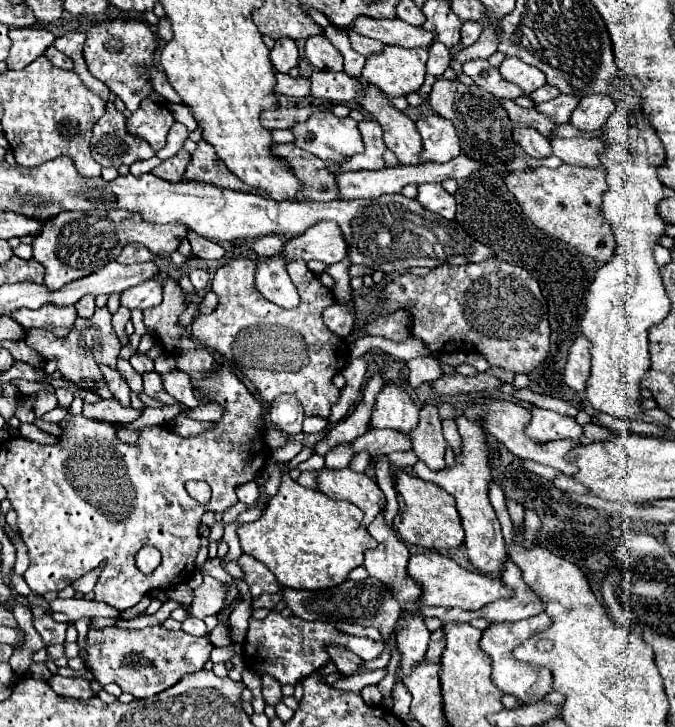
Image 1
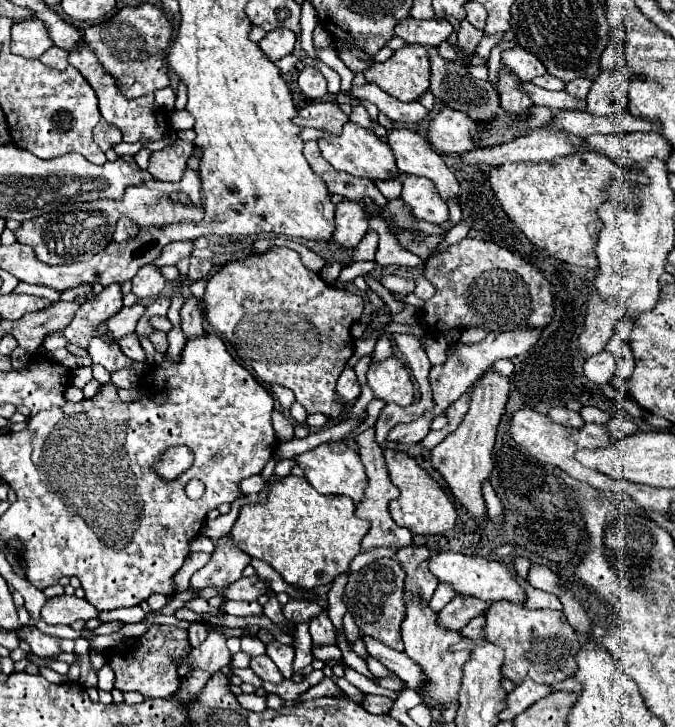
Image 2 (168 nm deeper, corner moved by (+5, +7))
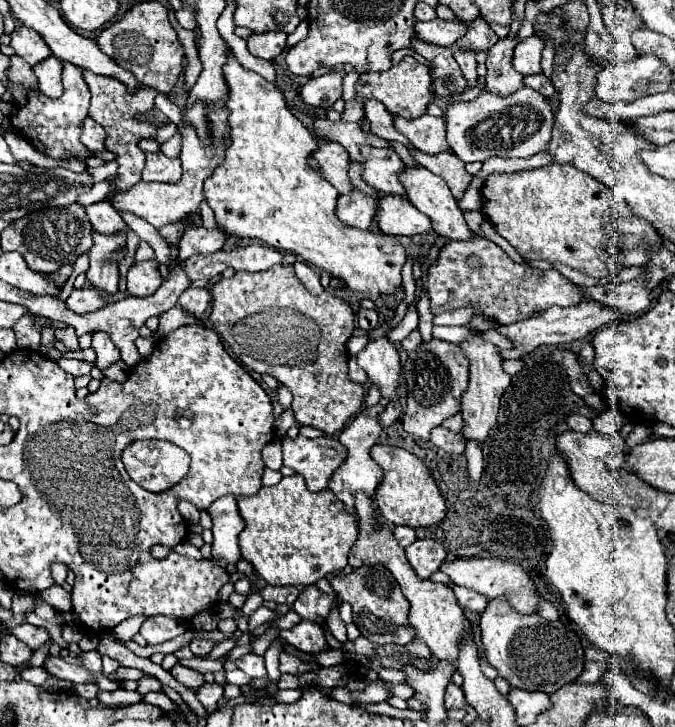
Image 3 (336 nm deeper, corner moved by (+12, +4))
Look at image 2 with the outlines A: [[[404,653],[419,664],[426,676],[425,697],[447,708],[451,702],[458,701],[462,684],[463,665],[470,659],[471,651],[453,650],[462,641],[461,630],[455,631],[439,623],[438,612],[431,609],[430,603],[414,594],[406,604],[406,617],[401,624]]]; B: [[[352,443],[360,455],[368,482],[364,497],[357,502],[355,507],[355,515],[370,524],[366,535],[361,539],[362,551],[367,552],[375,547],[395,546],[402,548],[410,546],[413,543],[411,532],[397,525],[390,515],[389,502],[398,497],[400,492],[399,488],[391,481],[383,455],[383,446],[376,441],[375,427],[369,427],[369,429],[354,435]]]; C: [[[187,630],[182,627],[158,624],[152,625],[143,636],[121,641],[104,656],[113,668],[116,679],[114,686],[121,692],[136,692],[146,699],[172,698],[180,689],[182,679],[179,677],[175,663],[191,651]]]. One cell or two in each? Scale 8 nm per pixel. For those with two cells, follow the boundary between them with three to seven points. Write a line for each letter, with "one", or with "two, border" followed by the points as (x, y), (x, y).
A: one
B: one
C: one

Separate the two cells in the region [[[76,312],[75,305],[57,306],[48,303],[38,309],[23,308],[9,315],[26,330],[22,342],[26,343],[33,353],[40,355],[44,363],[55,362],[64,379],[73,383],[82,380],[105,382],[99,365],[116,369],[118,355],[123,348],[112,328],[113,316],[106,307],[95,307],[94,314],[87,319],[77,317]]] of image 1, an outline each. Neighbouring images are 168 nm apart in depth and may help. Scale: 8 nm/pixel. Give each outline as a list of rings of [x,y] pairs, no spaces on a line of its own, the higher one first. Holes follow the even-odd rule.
[[[52,303],[38,309],[23,308],[9,314],[25,330],[41,328],[56,338],[65,338],[77,318],[75,305],[57,306]]]
[[[95,307],[94,314],[90,318],[76,318],[74,326],[65,338],[56,338],[41,328],[29,328],[25,331],[22,342],[26,343],[33,353],[40,355],[44,363],[55,362],[58,372],[68,381],[71,380],[73,383],[82,382],[82,380],[105,382],[99,365],[108,365],[116,369],[118,355],[123,348],[112,328],[112,317],[106,307]]]

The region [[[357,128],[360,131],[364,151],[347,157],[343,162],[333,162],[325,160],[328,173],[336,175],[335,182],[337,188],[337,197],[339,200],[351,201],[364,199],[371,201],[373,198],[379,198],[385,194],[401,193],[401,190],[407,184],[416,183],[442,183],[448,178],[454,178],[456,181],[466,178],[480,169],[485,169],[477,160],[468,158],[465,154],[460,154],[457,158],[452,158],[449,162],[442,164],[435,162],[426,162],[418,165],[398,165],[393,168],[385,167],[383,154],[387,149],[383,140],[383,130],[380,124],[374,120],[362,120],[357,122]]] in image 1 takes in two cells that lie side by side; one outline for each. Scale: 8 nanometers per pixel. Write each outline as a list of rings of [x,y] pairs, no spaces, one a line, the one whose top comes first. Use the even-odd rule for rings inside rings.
[[[365,119],[357,122],[357,128],[364,143],[364,151],[345,158],[343,162],[325,160],[328,173],[338,175],[343,172],[384,169],[383,154],[387,146],[383,140],[383,130],[380,124],[377,121]]]
[[[460,154],[457,158],[452,158],[449,162],[442,164],[435,162],[426,162],[418,165],[398,165],[393,168],[384,167],[382,170],[360,170],[353,172],[343,172],[336,175],[335,182],[337,188],[337,197],[339,200],[351,201],[364,199],[371,201],[373,198],[379,198],[385,194],[401,193],[401,190],[407,184],[416,183],[442,183],[448,178],[454,178],[456,181],[466,178],[480,169],[485,169],[485,165],[481,165],[477,160],[468,158],[465,154]]]

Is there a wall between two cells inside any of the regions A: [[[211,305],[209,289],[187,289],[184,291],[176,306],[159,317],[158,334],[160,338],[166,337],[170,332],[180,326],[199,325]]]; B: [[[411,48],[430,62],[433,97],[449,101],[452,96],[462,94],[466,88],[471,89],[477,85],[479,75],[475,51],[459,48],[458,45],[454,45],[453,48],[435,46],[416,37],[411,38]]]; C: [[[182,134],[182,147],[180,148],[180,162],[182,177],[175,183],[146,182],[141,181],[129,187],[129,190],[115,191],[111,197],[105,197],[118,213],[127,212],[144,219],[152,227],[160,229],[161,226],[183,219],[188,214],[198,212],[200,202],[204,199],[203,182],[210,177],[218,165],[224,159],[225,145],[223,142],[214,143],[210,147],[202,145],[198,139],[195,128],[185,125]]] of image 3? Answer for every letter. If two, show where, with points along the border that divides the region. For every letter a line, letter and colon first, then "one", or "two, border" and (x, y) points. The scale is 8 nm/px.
A: two, border (176, 305), (188, 311), (200, 320)
B: two, border (452, 48), (453, 57), (469, 87)
C: one

